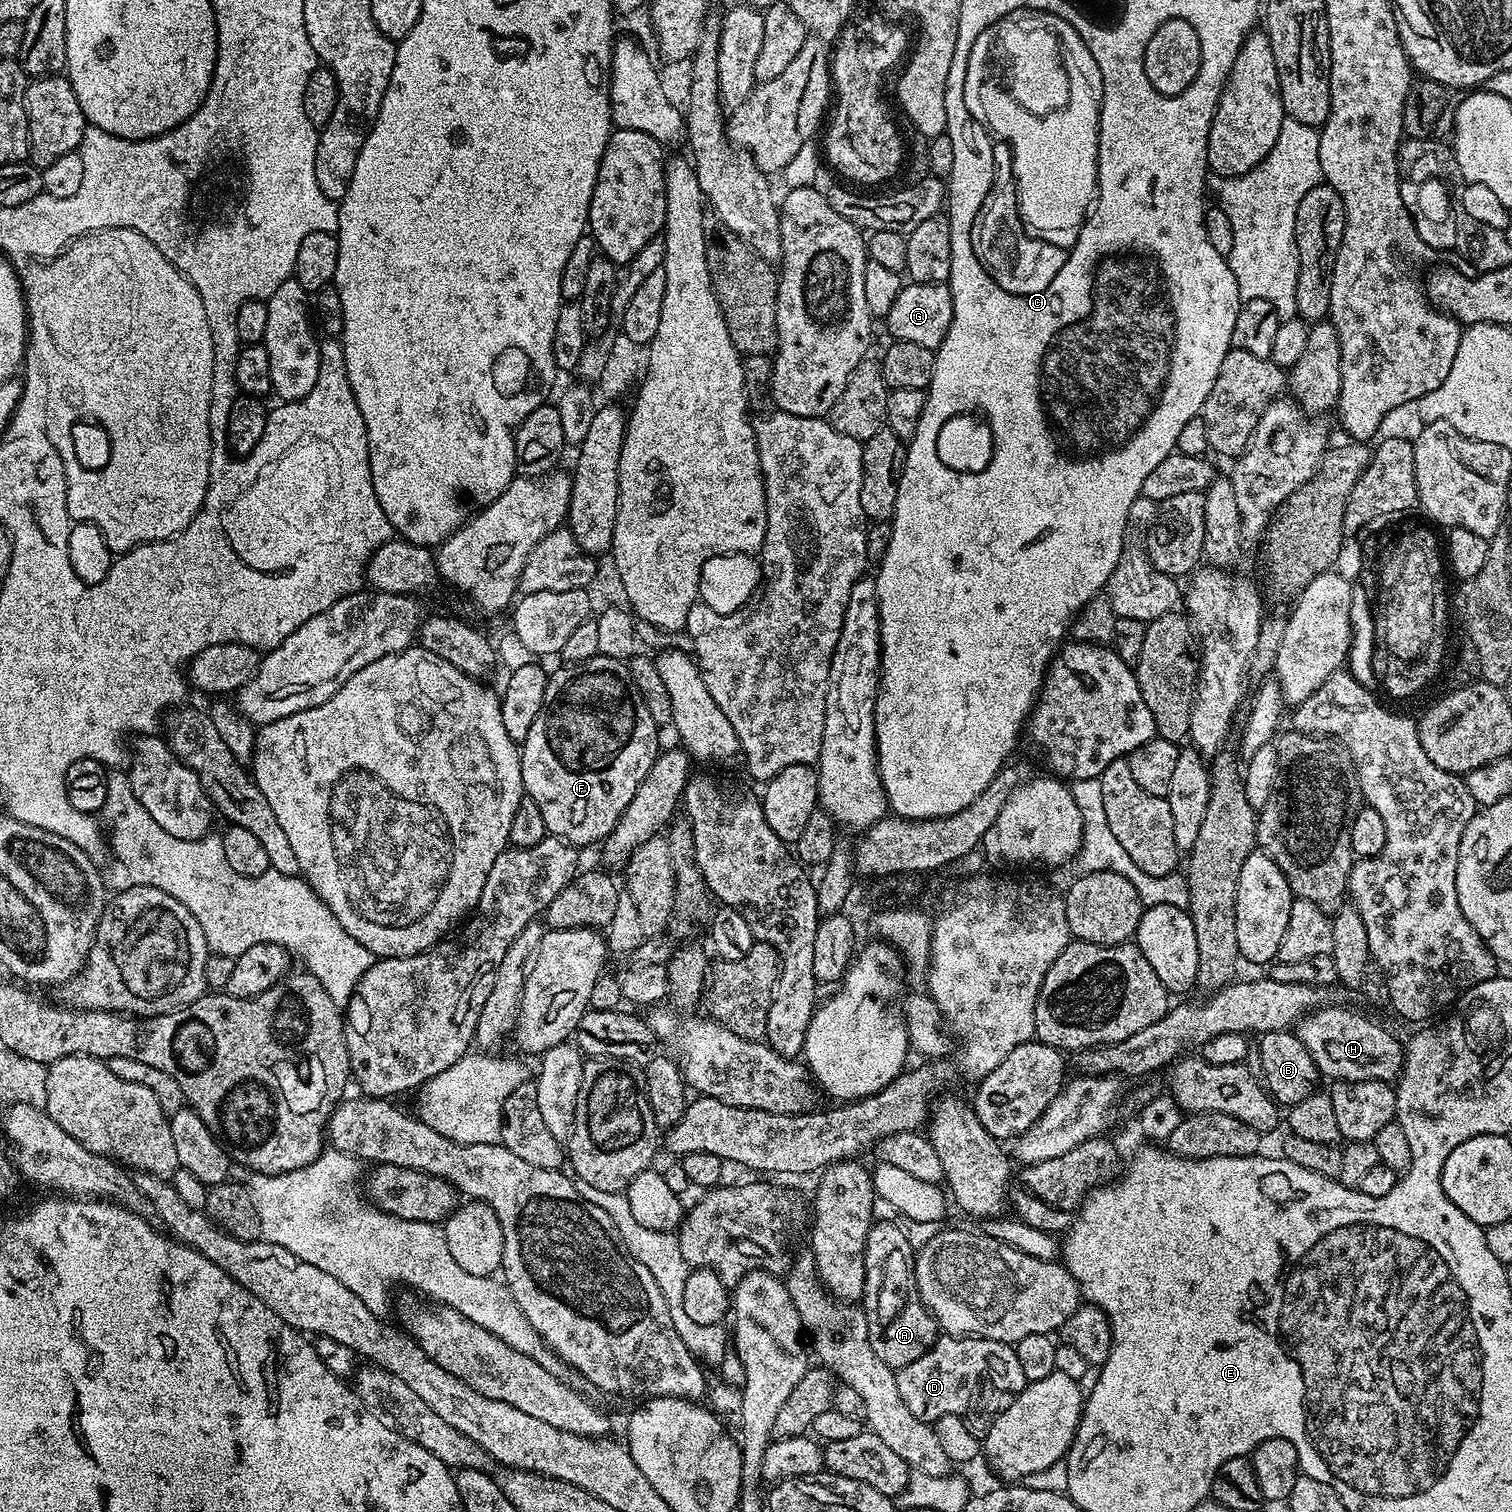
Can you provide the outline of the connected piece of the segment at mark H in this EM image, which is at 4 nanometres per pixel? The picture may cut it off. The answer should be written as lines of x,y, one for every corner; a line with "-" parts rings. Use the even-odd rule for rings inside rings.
1321,1006
1304,1017
1294,1031
1306,1050
1316,1059
1316,1068
1321,1077
1332,1082
1350,1080
1395,1081
1404,1068
1405,1045
1399,1044
1380,1024
1375,1024
1360,1012
1348,1008

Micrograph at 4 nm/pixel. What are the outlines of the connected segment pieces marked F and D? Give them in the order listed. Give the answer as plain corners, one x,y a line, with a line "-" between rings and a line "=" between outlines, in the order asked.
599,655
581,664
560,666
557,672
553,671
548,678
546,698
542,710
538,714
538,718
534,718
534,726
530,726
530,734
526,734
520,748
524,790
531,800
538,802
538,810
542,810
542,822
546,822
548,833
566,841
568,844
577,846
583,846
583,844
599,845
603,842
614,830
618,818
622,818
626,806
630,806
630,798
634,798
634,790
638,790
638,786
642,782
642,778
646,778
650,766
654,766
656,757
662,748
660,736
656,732
659,732
658,726
654,722
654,718
650,718
650,710
646,710
646,702
642,698
642,694
638,694
625,661
=
945,1335
937,1339
936,1343
922,1358
910,1362
905,1368
895,1369
896,1381
898,1382
898,1394
902,1394
902,1402
906,1402
910,1414
914,1418
934,1422
946,1414
959,1416
967,1413
968,1403
972,1400
972,1391
980,1384
980,1379
987,1372
992,1372
992,1384
1000,1392
1017,1394
1029,1384
1026,1375
1022,1372
1022,1365
1018,1362
1018,1354
1015,1347
1003,1344
997,1340
985,1340
983,1336
961,1336
959,1338

